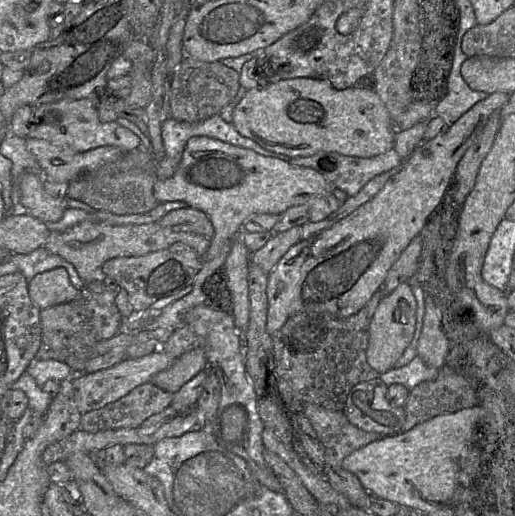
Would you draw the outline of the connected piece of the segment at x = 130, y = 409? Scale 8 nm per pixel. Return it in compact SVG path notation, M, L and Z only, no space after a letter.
M151 383L134 388L121 399L81 414L79 429L96 433L104 430L138 428L149 417L170 406L173 394Z

